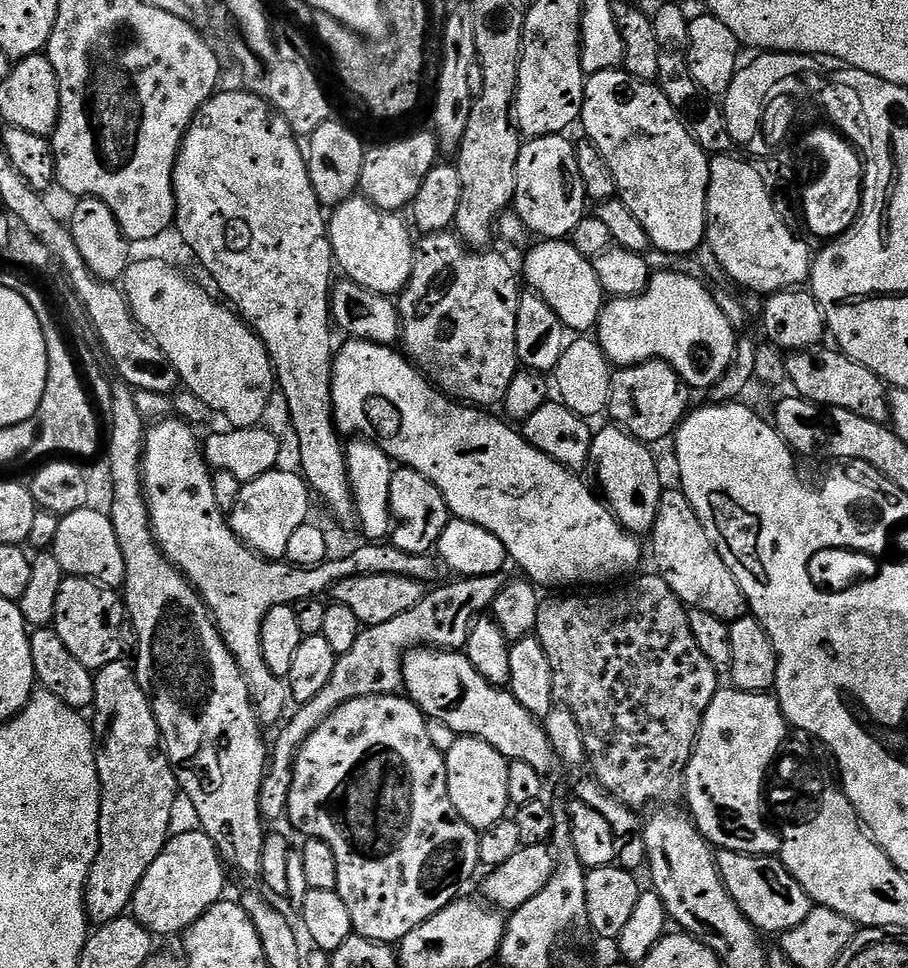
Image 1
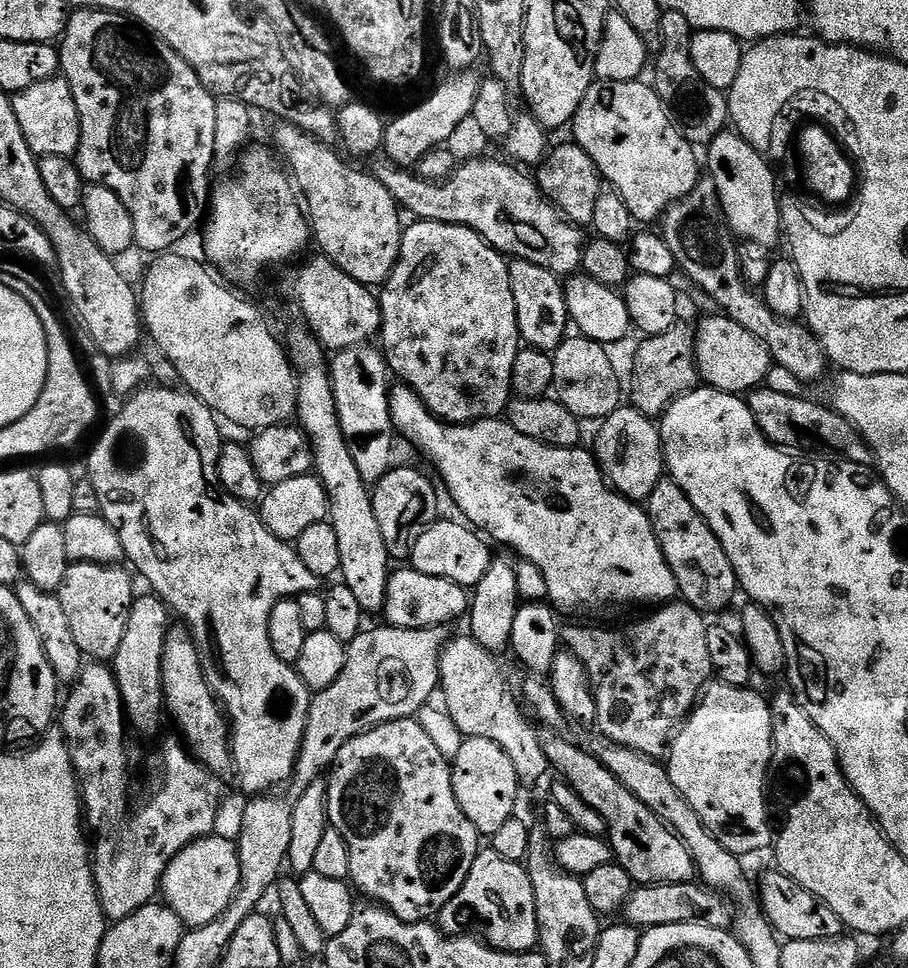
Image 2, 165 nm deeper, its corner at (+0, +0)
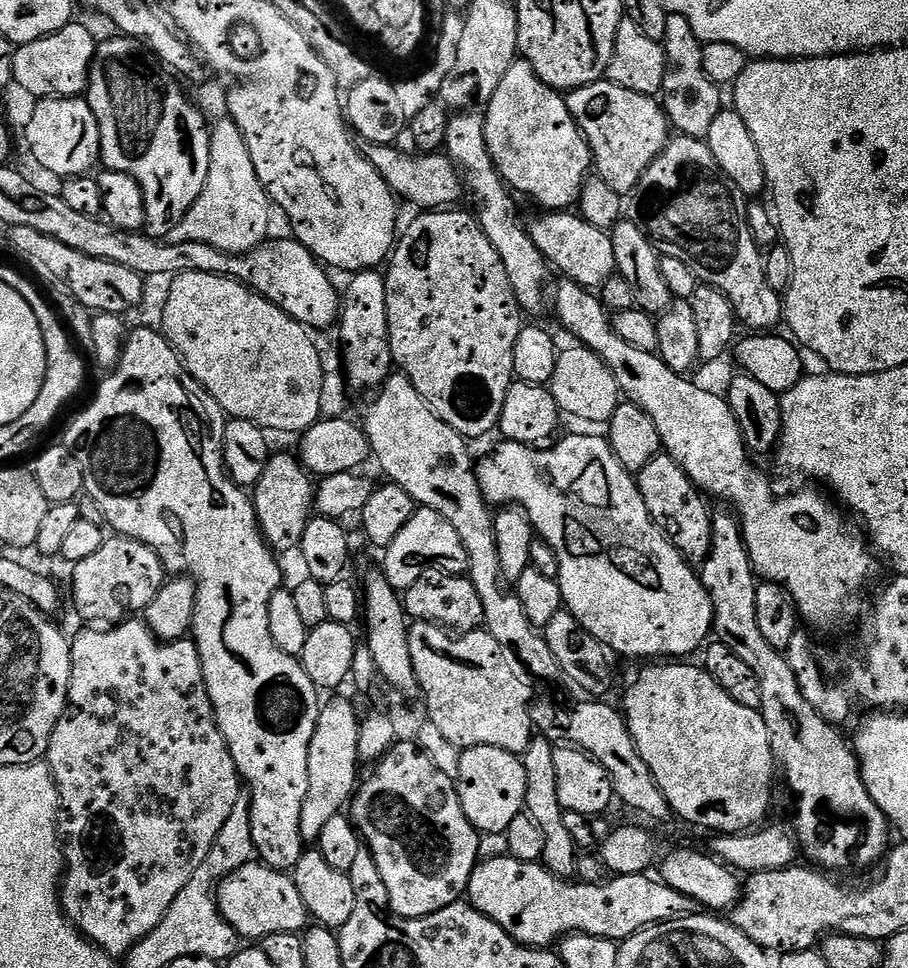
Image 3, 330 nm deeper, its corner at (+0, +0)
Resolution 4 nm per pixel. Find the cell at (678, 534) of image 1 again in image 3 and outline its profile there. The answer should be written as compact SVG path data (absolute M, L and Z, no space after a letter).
M661 454L646 462L644 469L635 477L635 482L642 494L642 502L646 502L646 510L650 510L650 518L663 530L681 556L693 565L703 564L712 545L713 513L708 512L709 501L705 493L697 488L686 470L682 470L674 458Z

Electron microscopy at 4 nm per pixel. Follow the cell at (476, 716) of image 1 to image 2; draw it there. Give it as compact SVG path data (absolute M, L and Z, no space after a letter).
M548 734L542 740L544 753L548 759L548 767L553 773L557 772L563 783L572 787L590 806L590 810L598 810L602 822L606 822L608 831L606 839L612 846L615 863L630 874L633 885L646 884L690 884L697 879L696 863L686 850L686 846L672 833L668 825L662 823L649 808L642 806L595 754L588 753L563 740L560 734Z

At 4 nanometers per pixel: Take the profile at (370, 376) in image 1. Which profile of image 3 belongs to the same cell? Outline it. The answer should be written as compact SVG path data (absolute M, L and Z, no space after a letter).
M603 435L600 436L568 436L557 439L551 446L543 450L531 448L525 444L519 444L513 440L504 440L485 458L476 464L476 477L480 479L480 489L485 501L492 506L515 506L520 508L530 518L533 533L539 539L545 540L558 554L558 566L560 567L560 589L564 599L564 608L598 642L606 645L609 653L620 656L656 656L652 658L688 658L691 652L699 653L705 647L706 641L713 635L712 631L712 603L710 594L704 589L704 583L700 580L697 569L689 561L681 556L678 549L668 540L663 530L650 518L650 510L646 510L646 502L642 502L642 494L638 490L633 473L627 472L618 462L618 458L612 453L612 447Z

